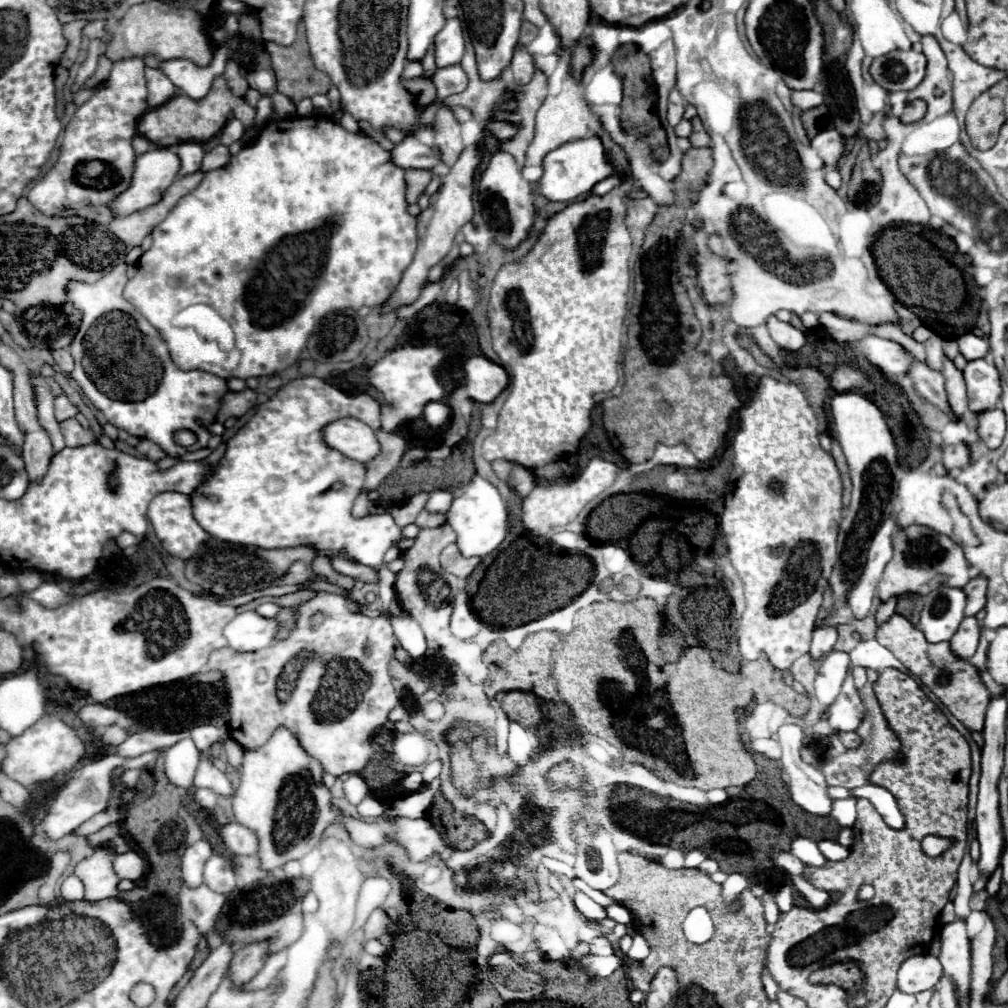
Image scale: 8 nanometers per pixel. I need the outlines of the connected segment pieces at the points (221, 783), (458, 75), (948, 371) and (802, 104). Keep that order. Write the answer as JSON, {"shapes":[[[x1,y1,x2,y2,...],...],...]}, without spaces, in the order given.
{"shapes":[[[202,759,200,765,198,765,198,773,196,773,194,785,196,787,208,787,208,789,212,789,212,791,216,791,220,795,232,795,232,791,234,791,230,779,206,759]],[[460,65,436,69,436,73,432,77,434,77,434,87,438,93,438,99,446,99,454,93,462,93,468,85,468,77]],[[944,361,944,385,946,385,946,395,948,395,948,405,952,409,952,413,956,415,958,421,966,419,968,415,968,397,966,397,966,383,962,373,954,367,952,361]],[[792,91,792,105,798,111,806,111,812,107,822,105,824,95,820,91]]]}

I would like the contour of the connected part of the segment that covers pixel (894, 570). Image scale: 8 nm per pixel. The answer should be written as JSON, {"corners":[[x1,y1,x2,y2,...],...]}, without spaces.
{"corners":[[910,525,894,533,894,557,884,569,884,577,878,585,878,599,884,603,892,597,902,595,926,595,942,585,964,587,970,581,970,563,964,557,964,551,950,537,936,533,924,525]]}

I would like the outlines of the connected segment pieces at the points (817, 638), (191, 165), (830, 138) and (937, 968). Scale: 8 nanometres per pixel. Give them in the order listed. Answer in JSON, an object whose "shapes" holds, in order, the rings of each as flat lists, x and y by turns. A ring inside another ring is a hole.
{"shapes":[[[818,627,814,631,814,637,812,637,812,645,810,645,810,657,812,659,820,659,822,655,826,655,828,651,832,651,834,643,836,643,836,627]],[[184,141,176,145,176,153,180,159,180,175,196,173,200,169,200,161,204,157,204,149,198,143]],[[828,129,828,131,818,133,814,139,810,139,810,145,816,149,816,153,820,155,820,159,828,167,836,165,836,161,842,155,842,149,844,149,842,135,836,129]],[[914,955,898,969,898,989,902,993,920,993,924,985,936,985,942,975,942,965,934,955]]]}

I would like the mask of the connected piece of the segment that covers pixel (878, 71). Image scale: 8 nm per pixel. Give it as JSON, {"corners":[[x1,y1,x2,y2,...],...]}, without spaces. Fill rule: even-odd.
{"corners":[[918,49,890,51,876,57,870,65,872,79,886,91,910,91,922,79,926,71,926,57]]}

